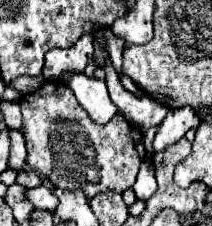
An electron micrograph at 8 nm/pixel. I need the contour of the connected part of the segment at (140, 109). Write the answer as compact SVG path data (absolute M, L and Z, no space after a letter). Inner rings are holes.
M109 57L105 59L103 69L105 69L105 85L107 85L107 91L109 91L109 97L119 107L123 117L131 121L131 125L145 131L145 129L149 129L153 125L159 125L165 119L165 115L169 111L165 105L155 103L155 99L151 99L147 95L139 99L139 97L131 95L121 85L120 78L117 77L117 71L115 71Z

